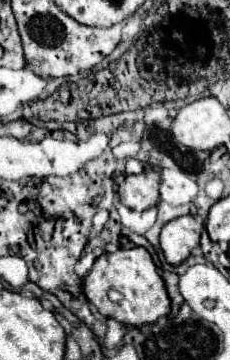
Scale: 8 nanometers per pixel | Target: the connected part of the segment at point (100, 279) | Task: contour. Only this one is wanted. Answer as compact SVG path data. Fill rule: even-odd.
M118 248L116 252L106 252L96 258L92 270L84 278L84 294L90 304L106 318L114 318L126 326L144 326L154 324L158 318L170 312L170 298L164 288L164 280L160 278L156 264L146 248ZM114 288L122 294L120 302L112 302L108 298L108 290Z

